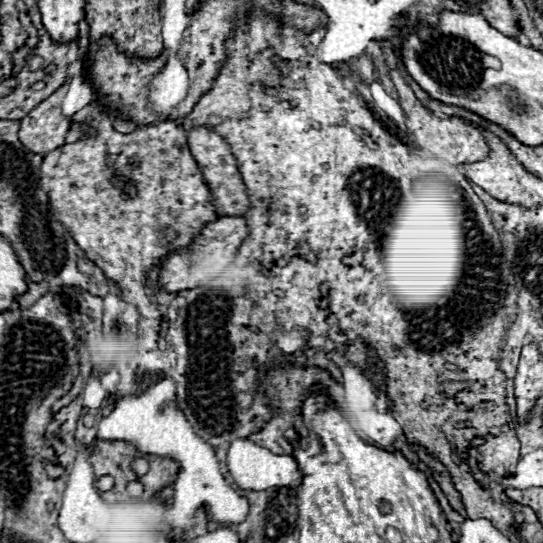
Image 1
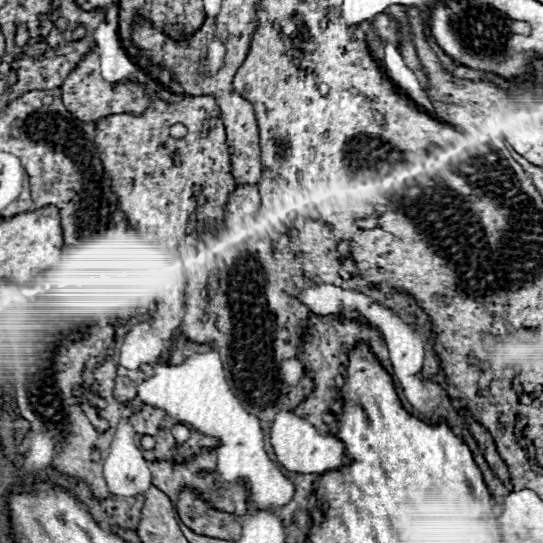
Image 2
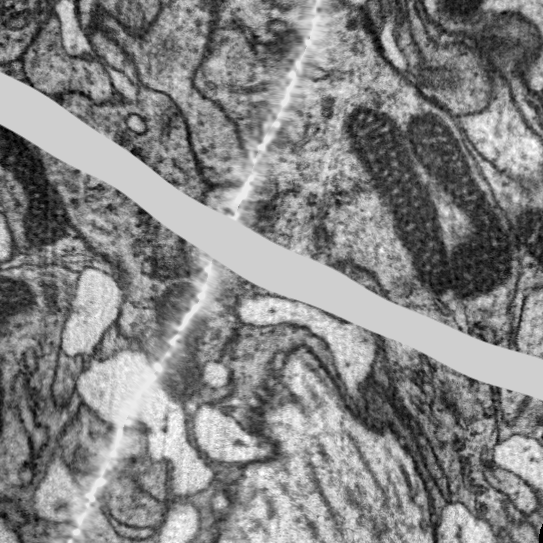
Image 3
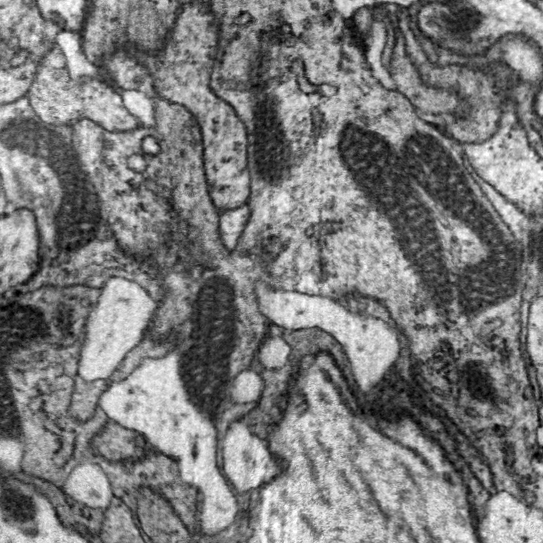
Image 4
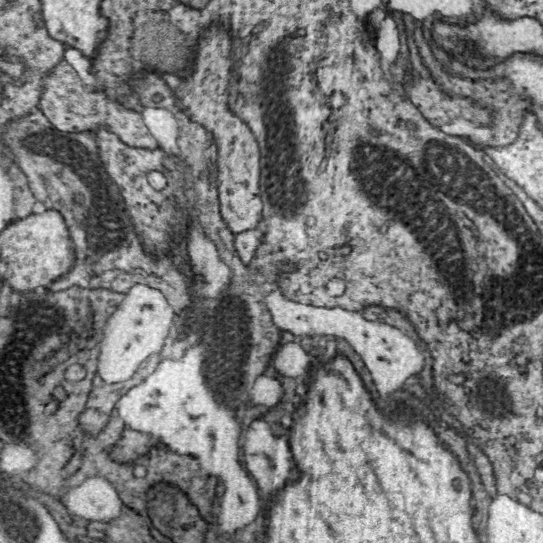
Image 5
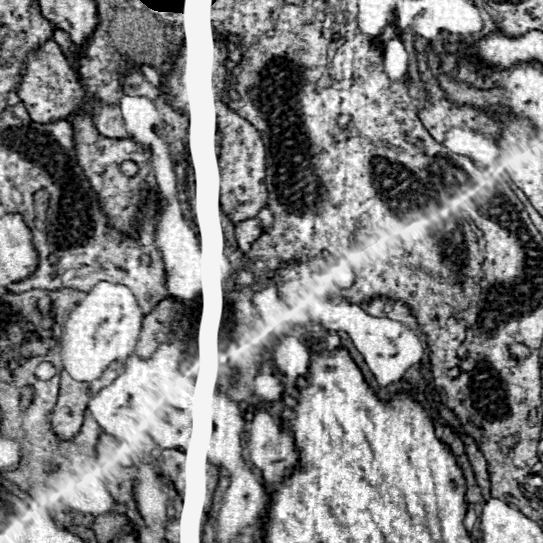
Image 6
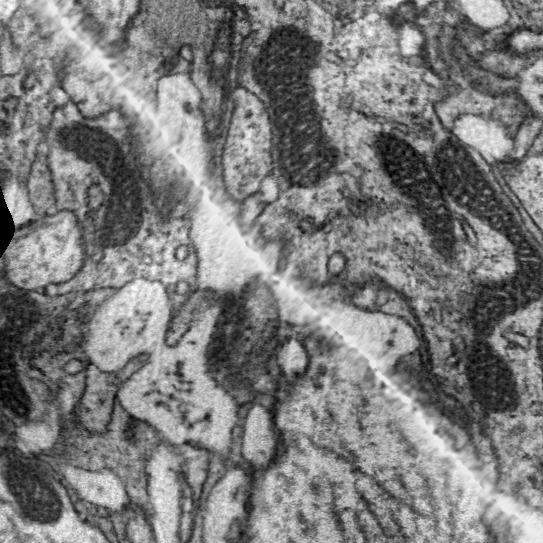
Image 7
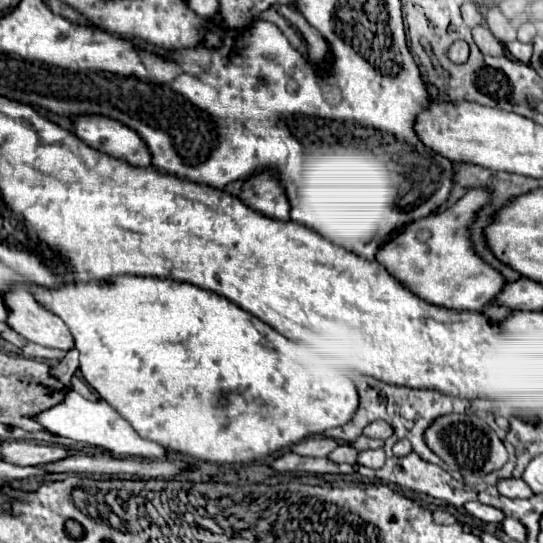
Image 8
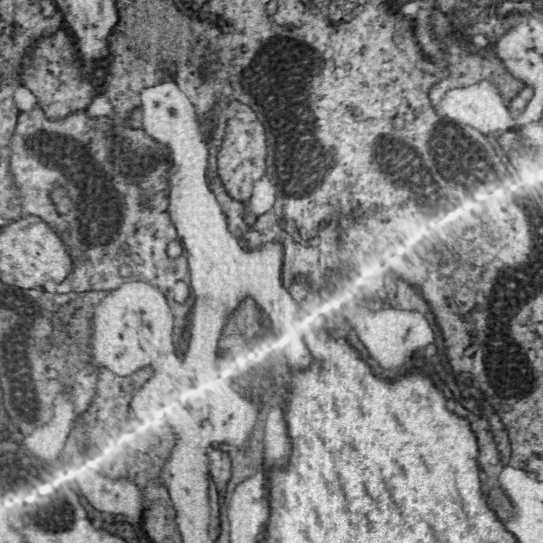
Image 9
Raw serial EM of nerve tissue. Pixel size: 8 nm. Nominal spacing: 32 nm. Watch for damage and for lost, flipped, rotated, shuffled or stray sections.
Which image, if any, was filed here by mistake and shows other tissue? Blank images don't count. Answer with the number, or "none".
8

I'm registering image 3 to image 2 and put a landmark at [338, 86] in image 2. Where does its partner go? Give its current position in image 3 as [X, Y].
[338, 71]

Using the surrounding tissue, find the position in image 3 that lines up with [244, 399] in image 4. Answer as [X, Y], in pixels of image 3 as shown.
[211, 385]

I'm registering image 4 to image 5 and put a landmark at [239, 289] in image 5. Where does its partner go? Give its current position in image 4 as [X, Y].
[223, 275]

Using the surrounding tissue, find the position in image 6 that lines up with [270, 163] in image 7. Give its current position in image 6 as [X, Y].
[264, 191]

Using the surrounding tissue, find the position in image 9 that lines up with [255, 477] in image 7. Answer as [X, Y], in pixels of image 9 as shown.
[278, 481]

